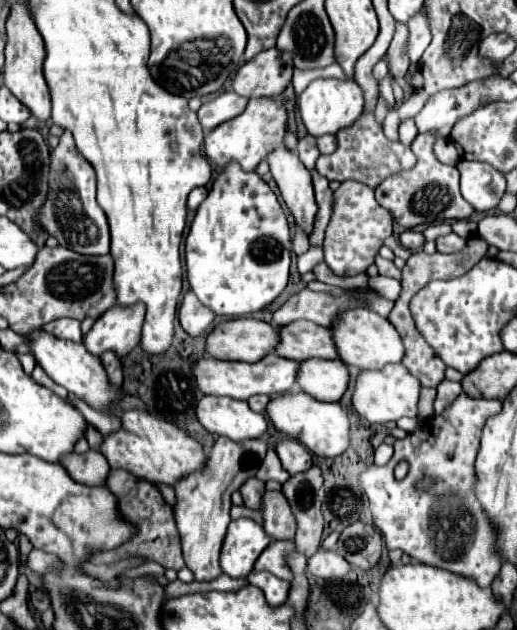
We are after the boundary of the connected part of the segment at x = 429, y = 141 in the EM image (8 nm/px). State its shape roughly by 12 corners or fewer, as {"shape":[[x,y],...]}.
{"shape":[[434,131],[412,143],[416,165],[376,187],[404,229],[468,219],[458,169],[432,151]]}

